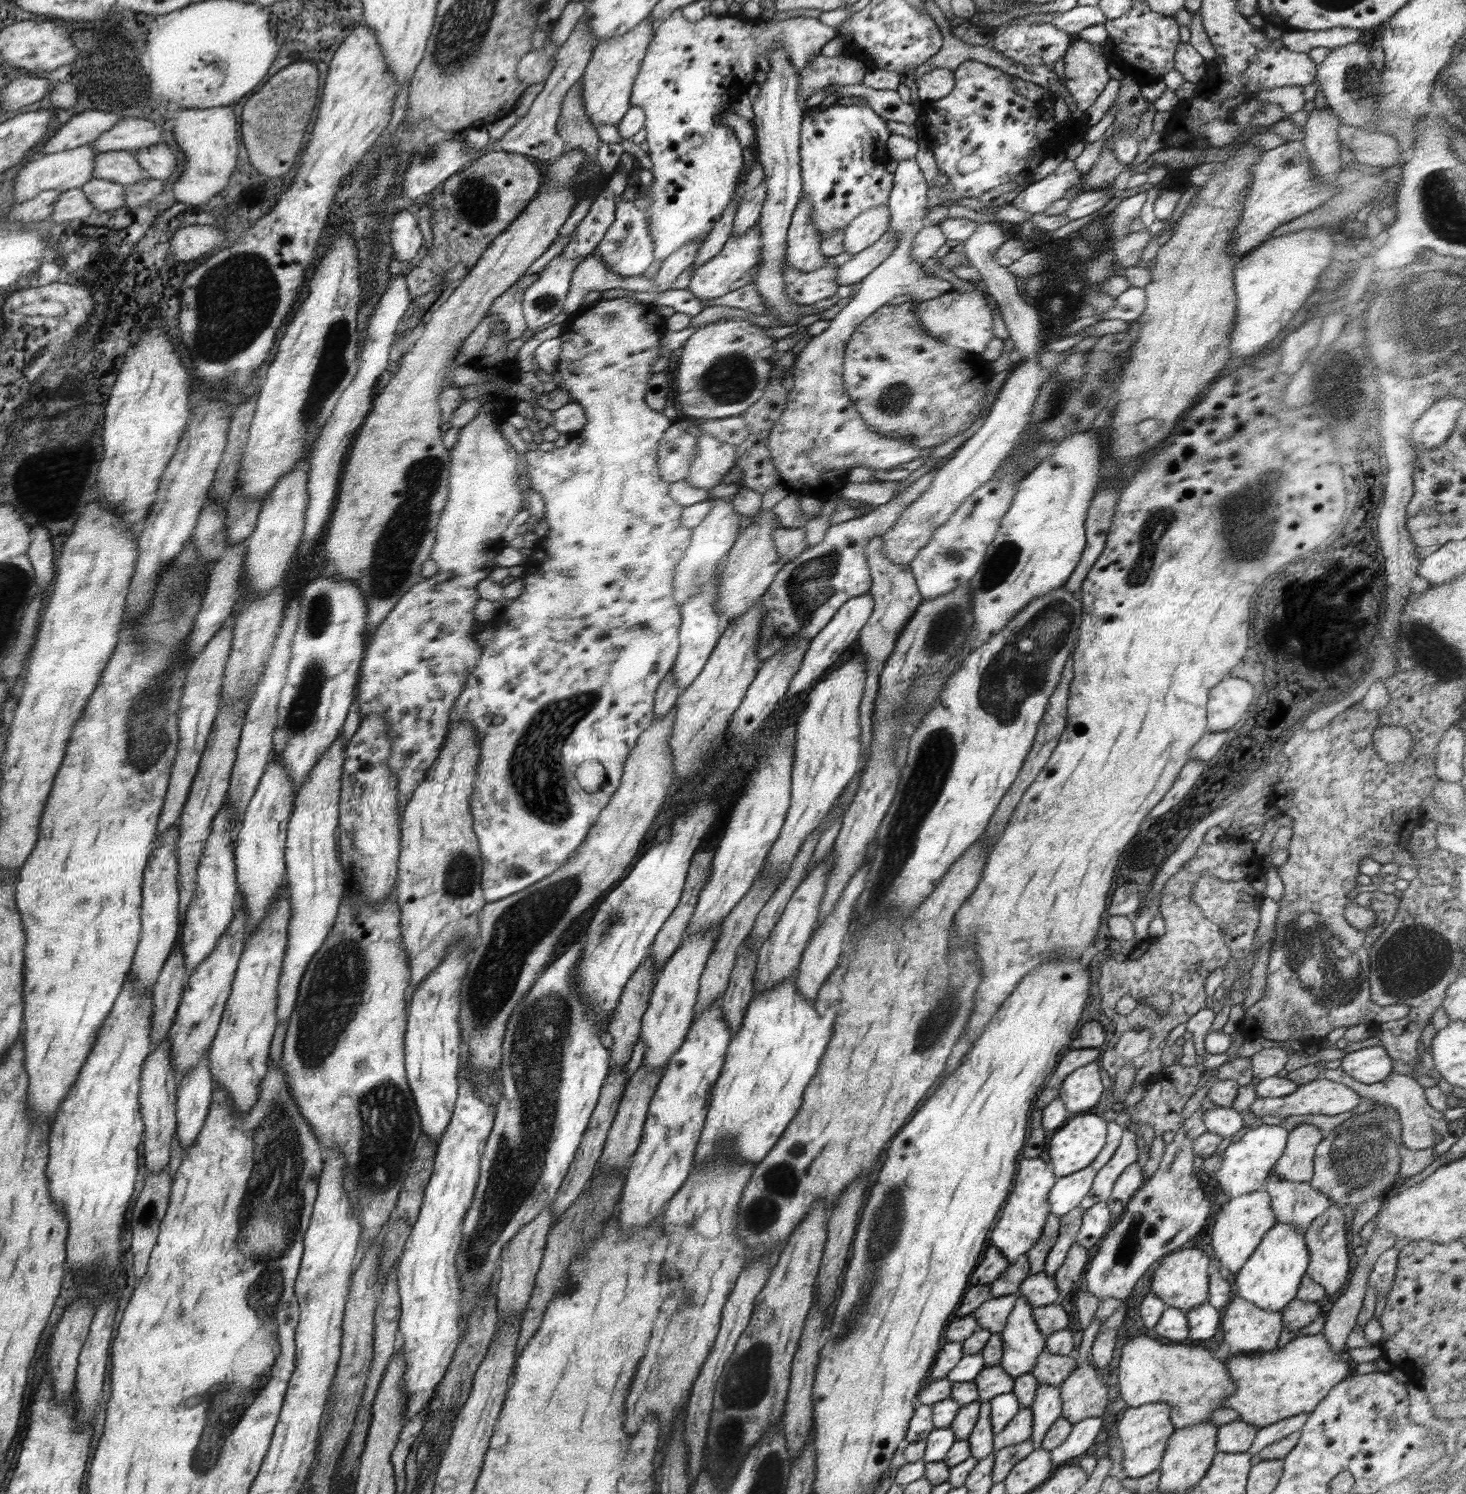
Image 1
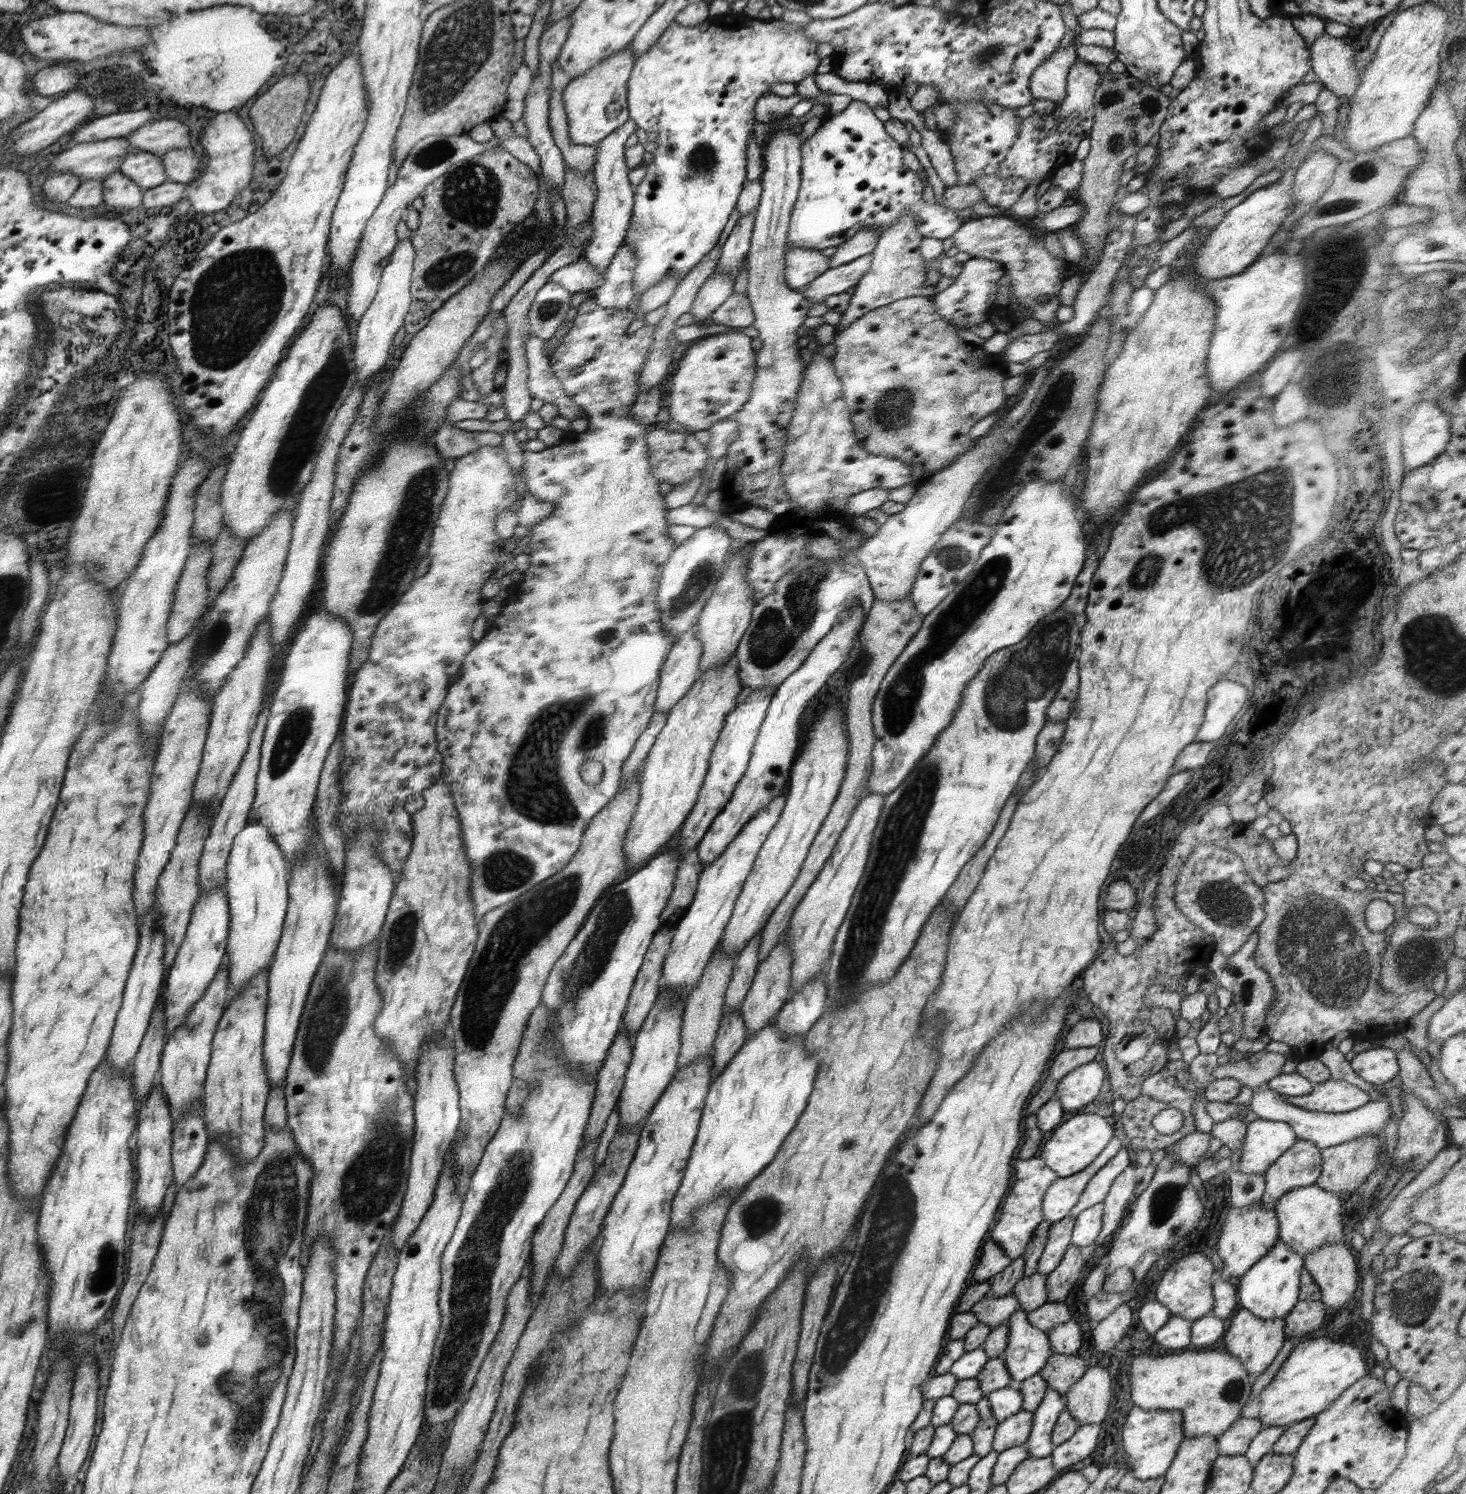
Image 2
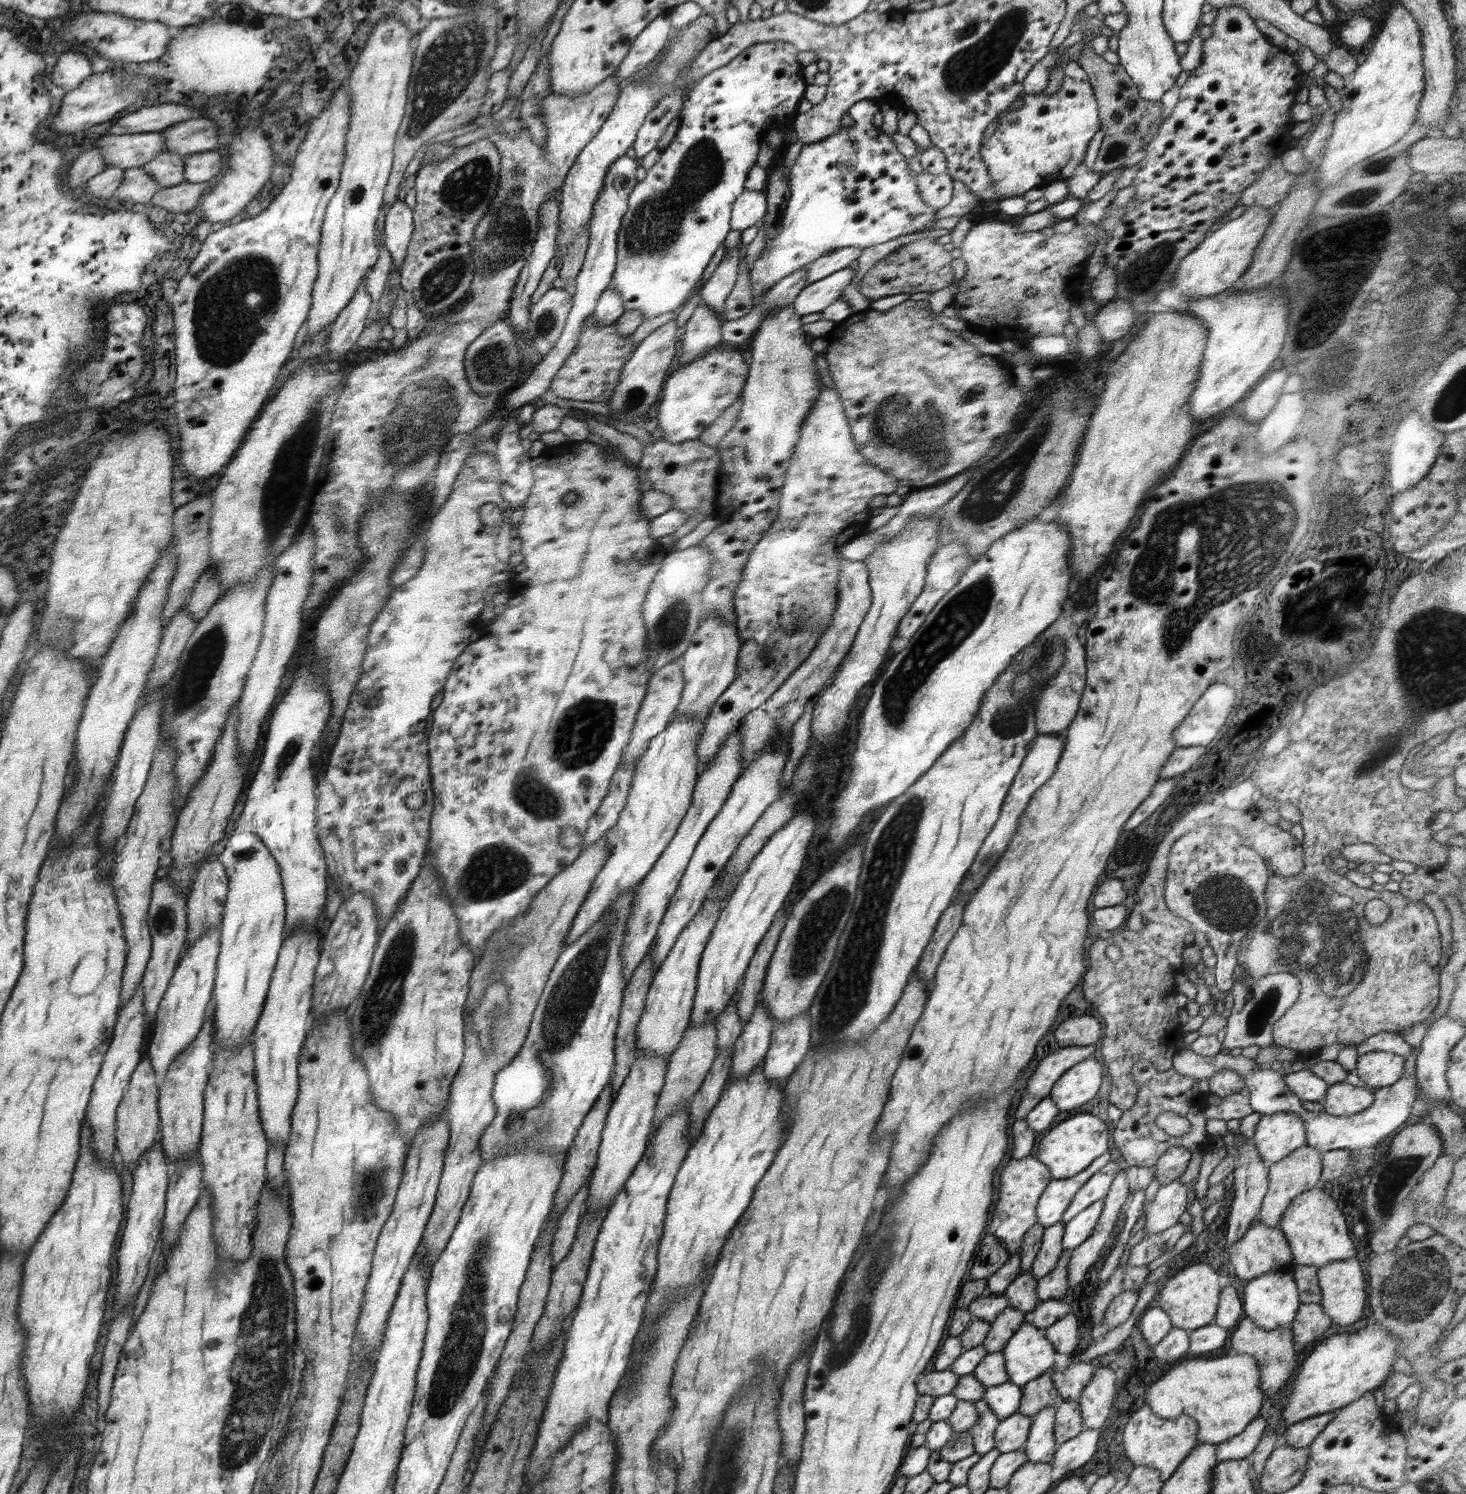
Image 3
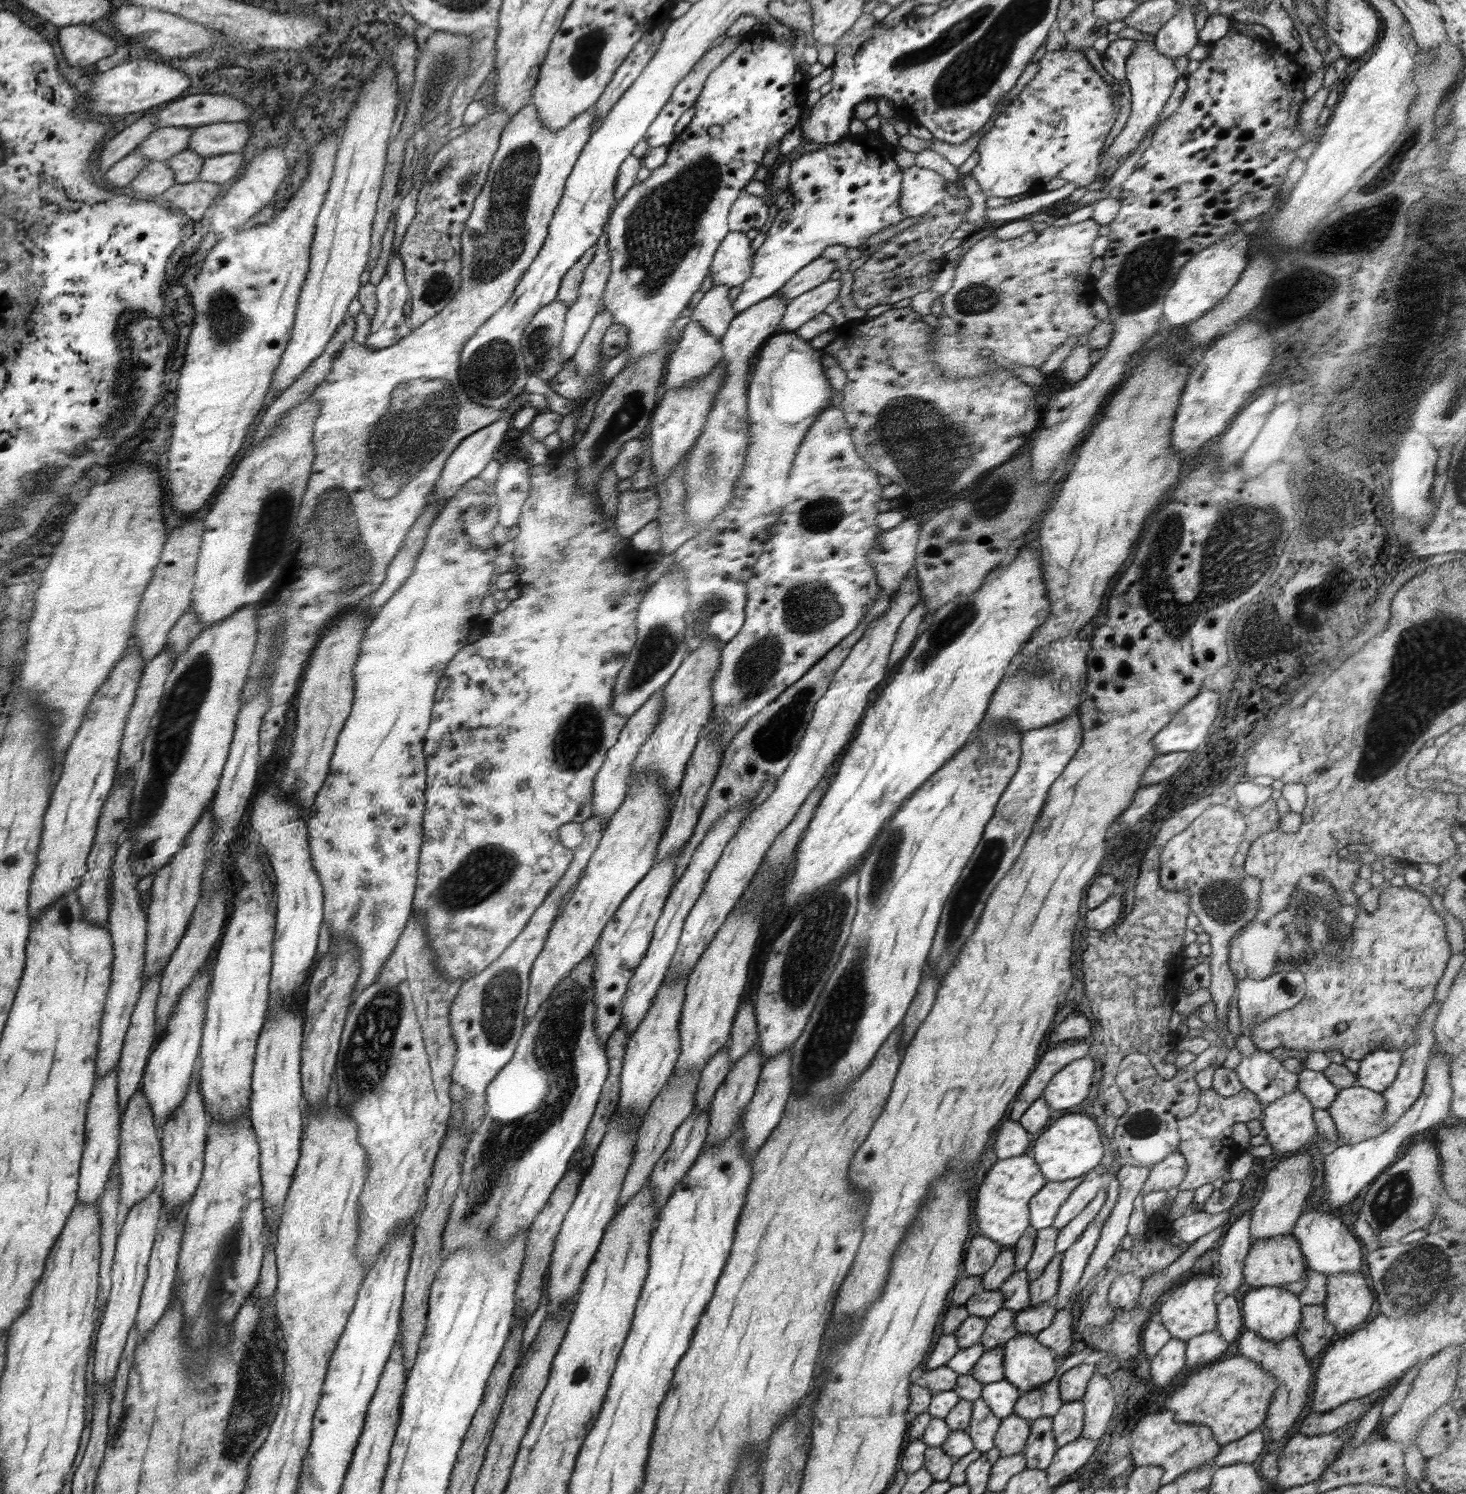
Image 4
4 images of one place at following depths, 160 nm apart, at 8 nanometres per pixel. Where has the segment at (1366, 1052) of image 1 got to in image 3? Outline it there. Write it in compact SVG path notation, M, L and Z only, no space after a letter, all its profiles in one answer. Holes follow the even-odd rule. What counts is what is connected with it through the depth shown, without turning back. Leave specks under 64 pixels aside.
M1368 1052L1358 1055L1355 1072L1370 1088L1381 1089L1404 1075L1405 1057L1391 1052Z

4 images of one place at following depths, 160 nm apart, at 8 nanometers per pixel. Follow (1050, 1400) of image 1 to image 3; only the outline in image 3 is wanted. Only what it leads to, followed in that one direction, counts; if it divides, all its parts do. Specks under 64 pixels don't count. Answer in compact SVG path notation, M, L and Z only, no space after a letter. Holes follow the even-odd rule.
M1056 1405L1044 1407L1032 1417L1030 1433L1023 1451L1027 1454L1028 1461L1033 1463L1050 1463L1058 1450L1054 1424Z

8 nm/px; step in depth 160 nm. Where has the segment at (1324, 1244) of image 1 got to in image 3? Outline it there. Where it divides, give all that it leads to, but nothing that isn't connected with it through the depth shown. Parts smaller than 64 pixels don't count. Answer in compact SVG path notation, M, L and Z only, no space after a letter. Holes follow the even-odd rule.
M1354 1257L1325 1264L1317 1267L1317 1277L1322 1294L1319 1304L1323 1307L1324 1313L1339 1326L1354 1324L1362 1316L1367 1301L1366 1280L1360 1261Z

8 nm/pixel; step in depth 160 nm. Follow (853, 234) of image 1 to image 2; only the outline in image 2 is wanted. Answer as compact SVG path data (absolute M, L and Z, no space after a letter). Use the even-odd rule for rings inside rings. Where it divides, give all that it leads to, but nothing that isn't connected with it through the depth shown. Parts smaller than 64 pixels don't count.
M861 228L845 243L839 244L838 251L830 257L830 268L836 268L841 264L848 264L866 254L872 254L876 248L879 234L871 228Z

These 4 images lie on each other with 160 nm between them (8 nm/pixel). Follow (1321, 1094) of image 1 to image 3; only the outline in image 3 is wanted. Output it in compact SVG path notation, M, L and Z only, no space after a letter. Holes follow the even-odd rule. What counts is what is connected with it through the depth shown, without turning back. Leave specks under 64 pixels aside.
M1342 1082L1329 1085L1322 1102L1314 1104L1307 1100L1301 1101L1302 1106L1309 1111L1326 1111L1334 1116L1352 1116L1366 1110L1374 1099L1372 1089Z

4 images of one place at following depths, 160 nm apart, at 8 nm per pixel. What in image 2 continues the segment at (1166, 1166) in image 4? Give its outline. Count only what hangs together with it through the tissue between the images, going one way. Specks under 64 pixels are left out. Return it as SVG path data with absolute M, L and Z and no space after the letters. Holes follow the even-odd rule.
M1198 1130L1184 1135L1178 1143L1166 1148L1166 1154L1189 1168L1194 1168L1209 1151L1210 1136L1209 1130Z

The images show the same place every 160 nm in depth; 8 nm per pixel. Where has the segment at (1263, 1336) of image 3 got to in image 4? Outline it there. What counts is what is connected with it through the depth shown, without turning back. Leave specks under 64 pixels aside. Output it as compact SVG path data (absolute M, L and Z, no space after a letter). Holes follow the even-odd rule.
M1244 1329L1238 1339L1238 1354L1248 1358L1248 1360L1258 1363L1264 1370L1270 1372L1277 1380L1278 1386L1274 1391L1273 1398L1267 1410L1265 1418L1266 1426L1269 1428L1272 1440L1274 1442L1284 1438L1286 1432L1294 1428L1294 1424L1302 1418L1304 1406L1310 1400L1312 1392L1313 1374L1311 1360L1306 1358L1301 1347L1301 1342L1295 1335L1289 1336L1280 1342L1274 1342L1262 1338L1259 1334L1251 1330Z

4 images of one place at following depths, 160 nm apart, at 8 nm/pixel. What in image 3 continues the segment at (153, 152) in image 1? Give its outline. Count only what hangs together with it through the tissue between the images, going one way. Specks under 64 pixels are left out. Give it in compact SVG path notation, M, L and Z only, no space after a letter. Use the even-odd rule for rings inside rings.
M214 150L187 154L184 159L185 182L192 184L208 182L222 172L222 157Z

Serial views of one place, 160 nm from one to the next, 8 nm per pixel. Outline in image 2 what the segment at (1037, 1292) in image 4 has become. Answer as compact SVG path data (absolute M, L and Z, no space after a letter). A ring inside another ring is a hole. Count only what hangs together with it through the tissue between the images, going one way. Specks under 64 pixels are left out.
M1070 1243L1060 1264L1046 1276L1049 1301L1063 1302L1065 1300L1071 1288L1080 1278L1085 1262L1080 1247Z

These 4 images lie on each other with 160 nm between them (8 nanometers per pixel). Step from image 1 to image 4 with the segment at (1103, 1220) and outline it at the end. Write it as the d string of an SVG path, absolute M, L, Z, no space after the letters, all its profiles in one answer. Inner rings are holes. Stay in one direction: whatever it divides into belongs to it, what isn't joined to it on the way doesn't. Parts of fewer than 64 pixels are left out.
M1102 1187L1102 1190L1098 1191L1098 1194L1094 1197L1094 1200L1086 1206L1086 1209L1068 1225L1064 1226L1059 1230L1059 1235L1056 1239L1056 1250L1057 1252L1063 1253L1068 1250L1079 1238L1082 1233L1087 1229L1094 1218L1100 1213L1104 1202L1107 1197L1107 1188Z

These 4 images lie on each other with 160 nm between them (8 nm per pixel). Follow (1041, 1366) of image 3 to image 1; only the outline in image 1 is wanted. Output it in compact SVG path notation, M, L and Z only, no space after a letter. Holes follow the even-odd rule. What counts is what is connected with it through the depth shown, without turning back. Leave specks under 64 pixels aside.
M1018 1294L1014 1308L1008 1315L1007 1323L1001 1332L1003 1351L1000 1366L1010 1375L1016 1378L1022 1374L1028 1374L1034 1368L1037 1358L1046 1351L1045 1335L1041 1333L1032 1312L1033 1306L1022 1294Z

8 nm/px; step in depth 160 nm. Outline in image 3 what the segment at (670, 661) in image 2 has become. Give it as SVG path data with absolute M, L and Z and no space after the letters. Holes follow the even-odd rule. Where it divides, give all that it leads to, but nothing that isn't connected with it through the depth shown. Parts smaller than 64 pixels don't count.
M680 659L674 660L672 664L666 664L666 668L662 668L660 672L656 672L652 678L649 678L649 691L641 705L641 710L638 711L637 724L633 729L629 746L625 748L621 765L627 765L638 760L649 747L650 740L656 739L669 727L669 723L675 718L677 708L681 705L681 697L684 695L684 691L685 677L682 676Z

